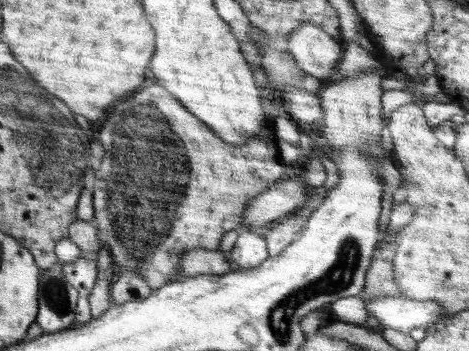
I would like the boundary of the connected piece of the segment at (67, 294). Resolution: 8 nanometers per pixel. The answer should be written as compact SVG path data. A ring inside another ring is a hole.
M59 262L38 274L38 313L36 322L45 333L69 329L75 325L77 290L70 286Z

